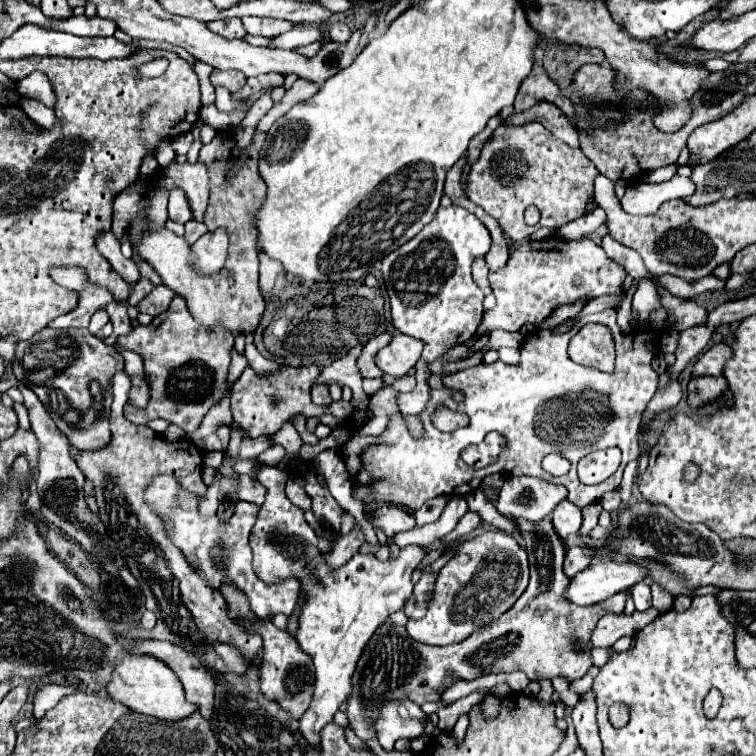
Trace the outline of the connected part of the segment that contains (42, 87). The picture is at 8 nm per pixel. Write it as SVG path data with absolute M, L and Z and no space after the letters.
M36 71L28 75L17 83L19 86L19 94L28 98L35 99L47 107L54 109L56 105L56 96L48 77L40 72Z

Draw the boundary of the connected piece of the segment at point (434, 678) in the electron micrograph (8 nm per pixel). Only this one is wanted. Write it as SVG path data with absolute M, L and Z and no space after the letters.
M514 518L514 524L518 528L518 532L522 534L524 542L526 542L526 552L528 552L528 560L530 560L530 584L524 590L524 594L516 600L516 604L506 610L500 618L488 622L486 626L478 628L474 634L470 634L466 640L458 642L458 644L448 644L448 646L428 646L428 644L420 644L416 640L412 640L406 632L404 626L396 626L390 620L386 620L376 634L372 634L372 638L368 640L368 644L364 646L364 652L358 660L356 672L352 676L352 696L348 698L348 720L356 732L356 736L360 736L362 740L366 738L374 738L374 724L372 720L376 718L376 708L380 708L380 704L384 704L384 700L414 700L416 704L422 702L438 702L442 698L442 692L450 686L446 682L448 674L454 674L460 680L474 680L480 678L484 674L500 674L500 672L524 672L530 680L536 678L554 678L554 676L566 676L570 680L578 680L582 678L588 668L592 666L592 654L590 654L590 634L596 628L598 620L604 614L622 614L624 612L624 602L626 602L626 592L618 592L614 596L610 596L608 600L594 604L594 606L576 606L576 604L568 604L566 600L560 600L560 592L564 592L564 588L568 586L568 578L562 572L562 562L566 556L566 544L564 540L558 536L558 532L552 526L552 518L542 518L540 522L530 522L524 518Z

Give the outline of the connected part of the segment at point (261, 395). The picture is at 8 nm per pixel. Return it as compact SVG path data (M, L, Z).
M284 366L284 380L260 380L250 368L246 368L240 376L240 380L232 388L232 416L234 422L240 422L244 432L248 432L252 438L260 434L276 434L292 414L304 414L304 416L320 416L328 414L337 418L347 418L354 407L351 402L343 400L334 401L327 406L314 406L310 400L310 388L316 384L316 378L320 376L318 366Z

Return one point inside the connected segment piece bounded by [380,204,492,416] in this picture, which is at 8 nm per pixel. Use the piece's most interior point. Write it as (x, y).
(432, 297)

